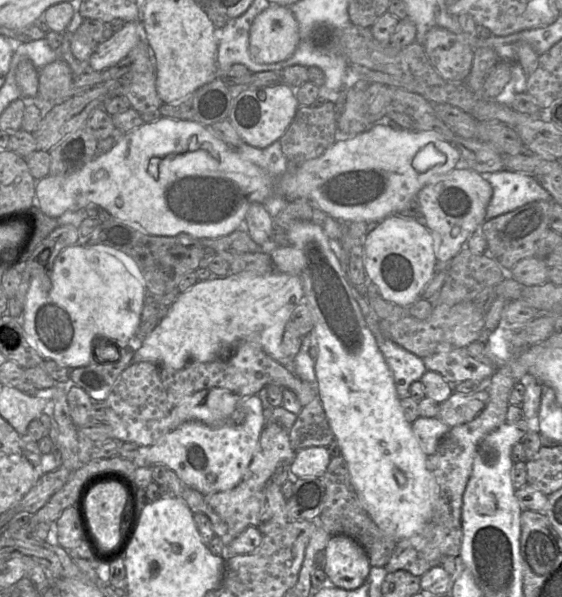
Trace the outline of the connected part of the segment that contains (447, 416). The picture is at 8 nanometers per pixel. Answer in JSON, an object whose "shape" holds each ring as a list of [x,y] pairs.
{"shape":[[[488,390],[453,393],[440,404],[437,417],[450,428],[465,424],[473,420],[485,408],[488,399]]]}

